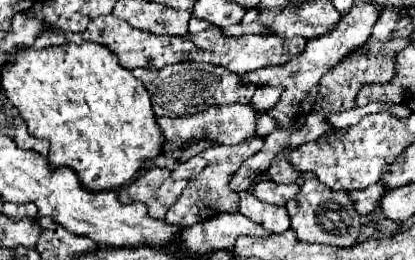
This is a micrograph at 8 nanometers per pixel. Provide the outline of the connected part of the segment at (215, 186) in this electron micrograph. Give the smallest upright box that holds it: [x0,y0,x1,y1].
[166,137,262,227]

